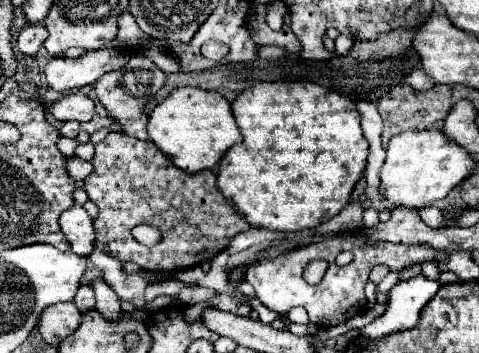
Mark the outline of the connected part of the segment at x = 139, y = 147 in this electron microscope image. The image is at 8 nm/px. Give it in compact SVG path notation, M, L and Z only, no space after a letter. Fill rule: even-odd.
M109 132L105 140L95 144L95 158L93 158L93 172L85 180L85 192L89 200L99 206L99 216L93 220L97 238L97 248L107 246L109 252L117 252L121 260L131 260L143 270L185 270L191 266L199 266L203 260L217 256L227 248L227 242L239 234L247 232L251 226L227 204L221 192L215 186L215 172L201 170L197 174L189 174L169 162L169 158L153 144L143 142L123 132ZM137 224L155 226L161 232L161 240L155 246L143 246L131 236L131 228Z

